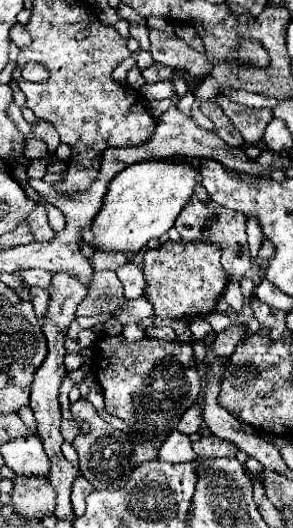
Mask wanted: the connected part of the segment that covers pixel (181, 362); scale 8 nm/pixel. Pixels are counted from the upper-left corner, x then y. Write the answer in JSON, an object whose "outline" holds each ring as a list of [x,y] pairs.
{"outline":[[[107,335],[97,341],[97,367],[97,381],[103,389],[107,411],[129,425],[129,437],[133,439],[129,465],[139,467],[147,461],[157,461],[161,443],[201,393],[191,345],[151,337],[127,343],[121,335]]]}

